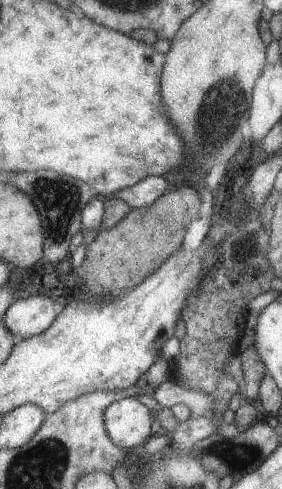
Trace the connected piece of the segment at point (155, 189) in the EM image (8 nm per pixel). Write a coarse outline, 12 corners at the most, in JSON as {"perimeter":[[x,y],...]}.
{"perimeter":[[163,176],[141,179],[113,196],[130,209],[154,203],[171,185]]}

